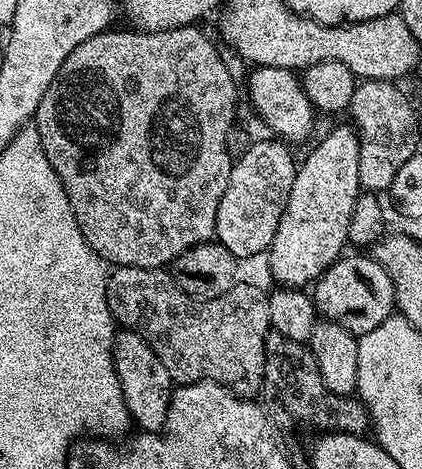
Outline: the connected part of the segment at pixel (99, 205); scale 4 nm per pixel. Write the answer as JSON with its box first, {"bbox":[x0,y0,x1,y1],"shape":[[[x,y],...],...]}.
{"bbox":[32,25,238,270],"shape":[[[197,25],[149,32],[137,28],[129,29],[111,28],[77,46],[64,60],[60,72],[56,72],[48,92],[44,92],[44,100],[40,100],[32,122],[38,127],[40,144],[44,148],[44,156],[48,156],[48,164],[52,164],[56,176],[60,176],[60,184],[64,184],[68,204],[72,204],[76,224],[87,244],[111,267],[131,266],[160,270],[169,267],[188,248],[201,242],[209,242],[215,237],[216,208],[220,208],[220,196],[224,196],[224,188],[228,188],[232,165],[232,153],[226,147],[226,141],[230,138],[234,113],[238,110],[238,86],[234,83],[225,60],[218,55],[213,40],[204,31],[198,30]]]}

